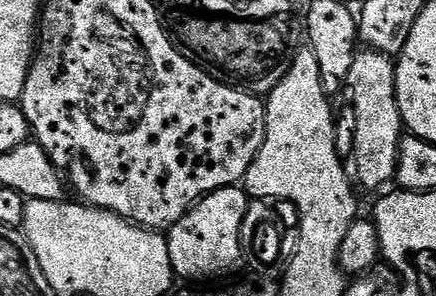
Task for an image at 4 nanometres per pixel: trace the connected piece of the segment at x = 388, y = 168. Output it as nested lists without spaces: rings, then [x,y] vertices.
[[[364,49],[356,53],[353,68],[349,68],[346,89],[351,90],[351,106],[355,109],[353,178],[360,187],[375,190],[394,179],[399,163],[399,141],[405,136],[403,117],[397,104],[395,62],[376,50]]]

